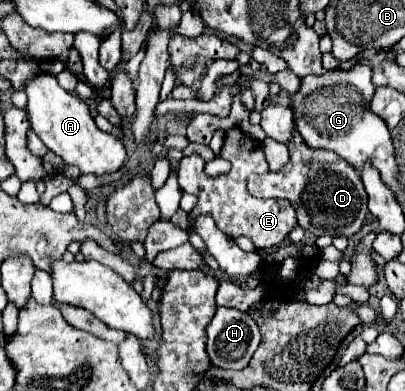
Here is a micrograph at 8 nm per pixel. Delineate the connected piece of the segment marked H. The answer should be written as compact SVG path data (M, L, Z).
M217 307L205 333L207 333L207 355L211 359L211 365L217 365L221 369L233 369L233 371L247 367L251 355L255 353L261 341L261 333L255 319L245 311L233 307Z

